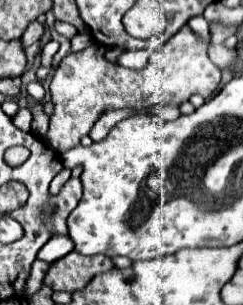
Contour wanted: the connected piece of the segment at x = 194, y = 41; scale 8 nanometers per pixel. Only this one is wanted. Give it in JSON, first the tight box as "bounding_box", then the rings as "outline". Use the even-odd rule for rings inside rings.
{"bounding_box":[44,25,220,155],"outline":[[[188,25],[182,27],[168,43],[164,43],[161,49],[158,57],[153,56],[144,71],[138,71],[138,81],[134,79],[136,71],[118,67],[116,63],[110,63],[106,59],[106,47],[103,45],[94,43],[84,51],[70,53],[56,67],[50,83],[50,101],[54,103],[54,111],[50,115],[48,133],[44,135],[48,145],[52,145],[52,149],[56,149],[56,153],[60,155],[76,147],[108,109],[140,109],[172,103],[180,105],[192,95],[202,95],[204,99],[210,99],[218,91],[220,69],[208,59],[208,45],[200,41]]]}

